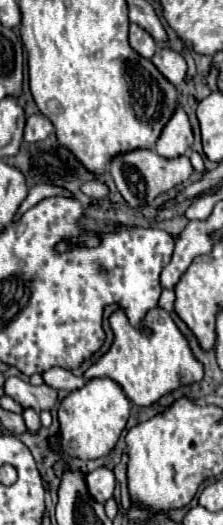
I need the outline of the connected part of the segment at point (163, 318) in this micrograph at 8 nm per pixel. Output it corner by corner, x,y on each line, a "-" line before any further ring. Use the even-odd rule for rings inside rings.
163,308
149,310
145,316
145,326
151,330
149,336
135,330
127,322
123,310
115,310
111,316
111,328
115,332
115,340
113,340
111,350
103,358
99,358
83,376
75,376
73,372
59,368
59,366
49,368
47,372
41,374
45,384
49,384
55,390
77,390
77,388
83,388
93,378
111,378
123,388
125,396
133,404
151,406
161,396
169,394
185,384
195,384
203,378
201,364
193,358
185,336
179,332
175,322
171,320
171,316

